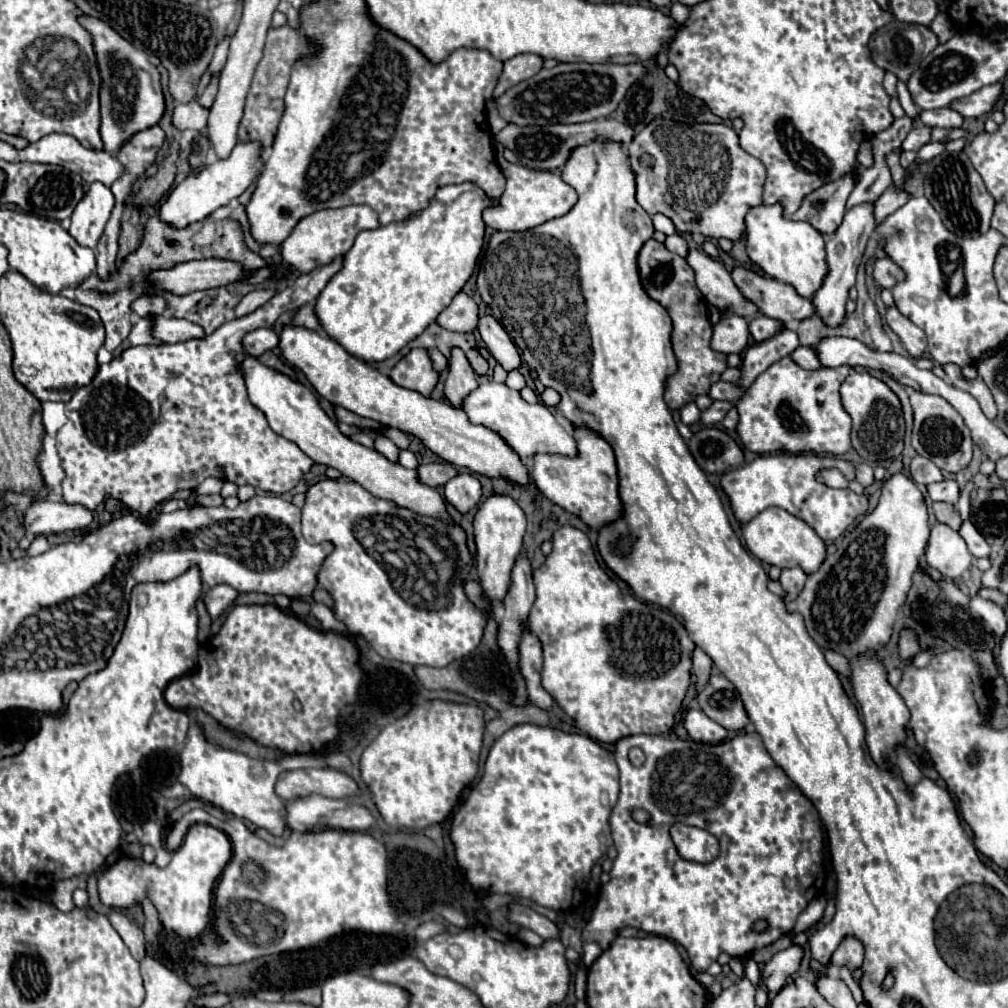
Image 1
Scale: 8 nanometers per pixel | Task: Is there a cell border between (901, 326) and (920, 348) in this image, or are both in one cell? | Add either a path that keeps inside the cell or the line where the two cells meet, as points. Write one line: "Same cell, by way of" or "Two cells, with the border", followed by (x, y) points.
Same cell, by way of (909, 338)

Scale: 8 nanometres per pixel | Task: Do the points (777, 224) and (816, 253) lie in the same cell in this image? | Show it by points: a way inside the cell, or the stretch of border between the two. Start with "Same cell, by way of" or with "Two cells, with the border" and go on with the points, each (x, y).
Same cell, by way of (803, 241), (809, 251)

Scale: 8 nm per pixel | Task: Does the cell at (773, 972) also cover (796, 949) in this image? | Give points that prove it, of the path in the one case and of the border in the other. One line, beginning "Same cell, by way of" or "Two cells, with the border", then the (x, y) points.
Same cell, by way of (784, 961)

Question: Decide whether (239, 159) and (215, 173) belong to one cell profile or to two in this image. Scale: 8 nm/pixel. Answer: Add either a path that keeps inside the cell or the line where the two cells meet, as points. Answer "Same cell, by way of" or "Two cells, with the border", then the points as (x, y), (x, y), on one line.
Same cell, by way of (227, 171)

